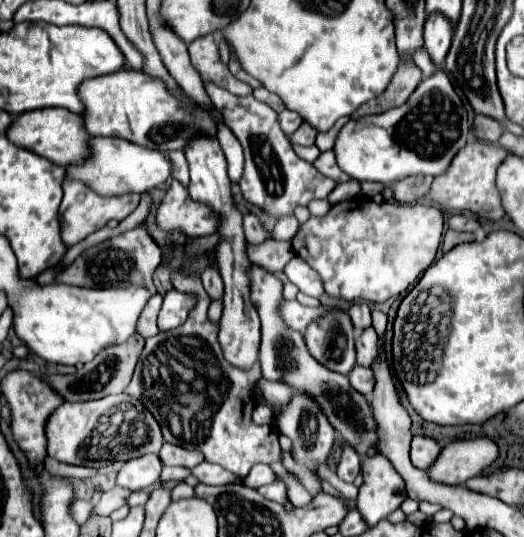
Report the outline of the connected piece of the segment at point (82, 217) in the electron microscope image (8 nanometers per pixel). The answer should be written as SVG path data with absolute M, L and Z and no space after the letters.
M63 181L63 203L61 203L61 235L63 241L67 243L67 247L83 241L87 235L99 231L101 227L105 227L111 219L123 221L139 203L139 195L137 193L129 193L129 195L119 195L119 197L99 197L93 195L91 189L83 187L83 183L77 181Z

